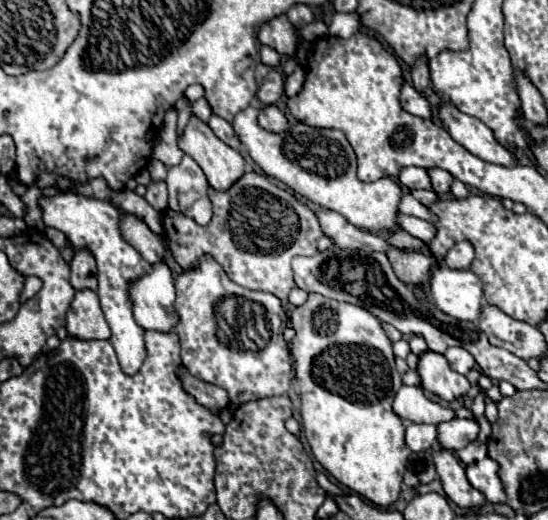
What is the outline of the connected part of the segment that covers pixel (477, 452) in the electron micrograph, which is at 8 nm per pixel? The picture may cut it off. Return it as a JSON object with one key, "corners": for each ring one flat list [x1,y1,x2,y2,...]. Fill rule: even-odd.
{"corners":[[473,441,469,443,469,447,463,447,461,451,457,451,461,463,469,465,469,461,479,461,483,457,487,457,487,443,481,443,481,441]]}

